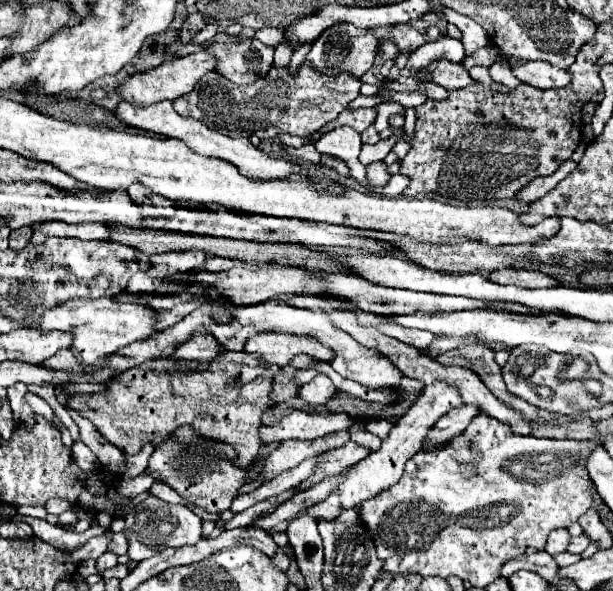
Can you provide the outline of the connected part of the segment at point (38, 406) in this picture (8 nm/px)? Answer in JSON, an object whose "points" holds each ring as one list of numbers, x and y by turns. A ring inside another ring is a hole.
{"points":[[28,392,28,394,26,394,26,402,32,406,32,410,34,410,38,416,46,418,48,424,52,424,54,428,58,428,58,424,56,424,56,420,54,420,54,412,52,412,52,408,48,406,48,402,46,402,44,398,40,398,40,396]]}

